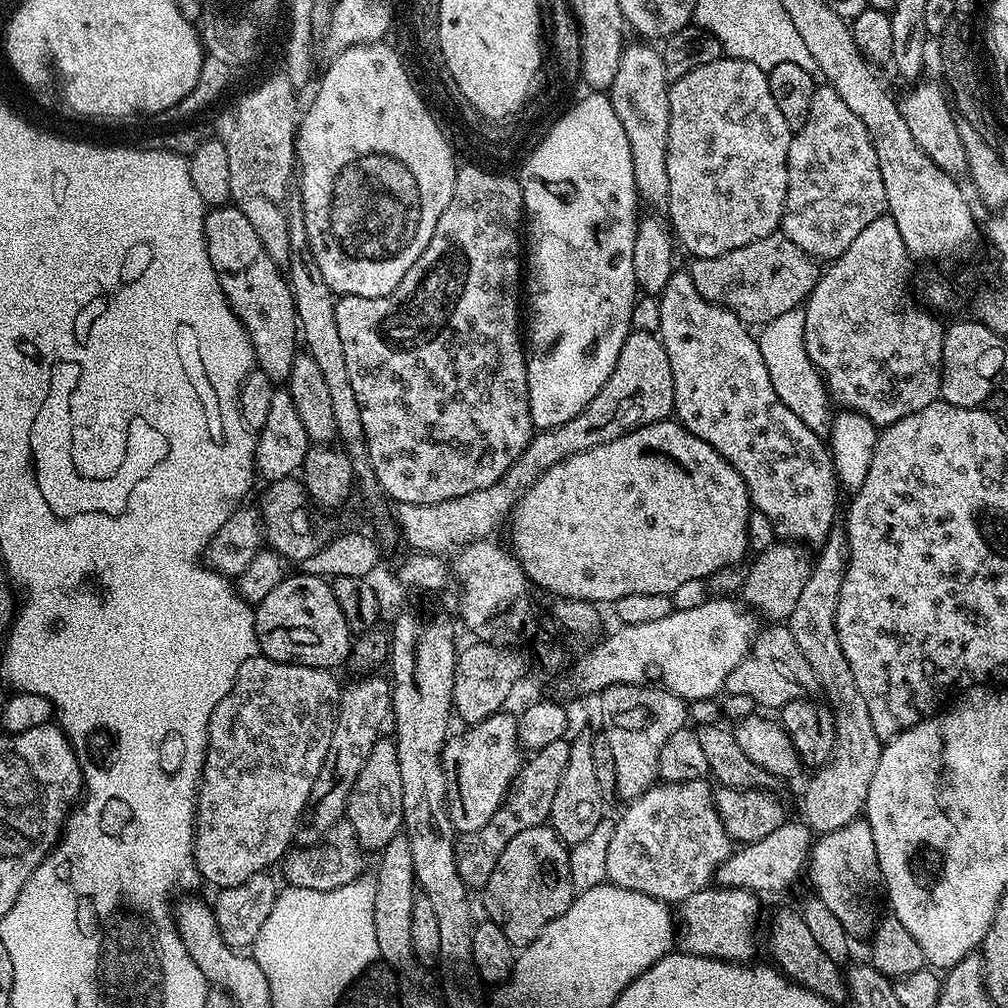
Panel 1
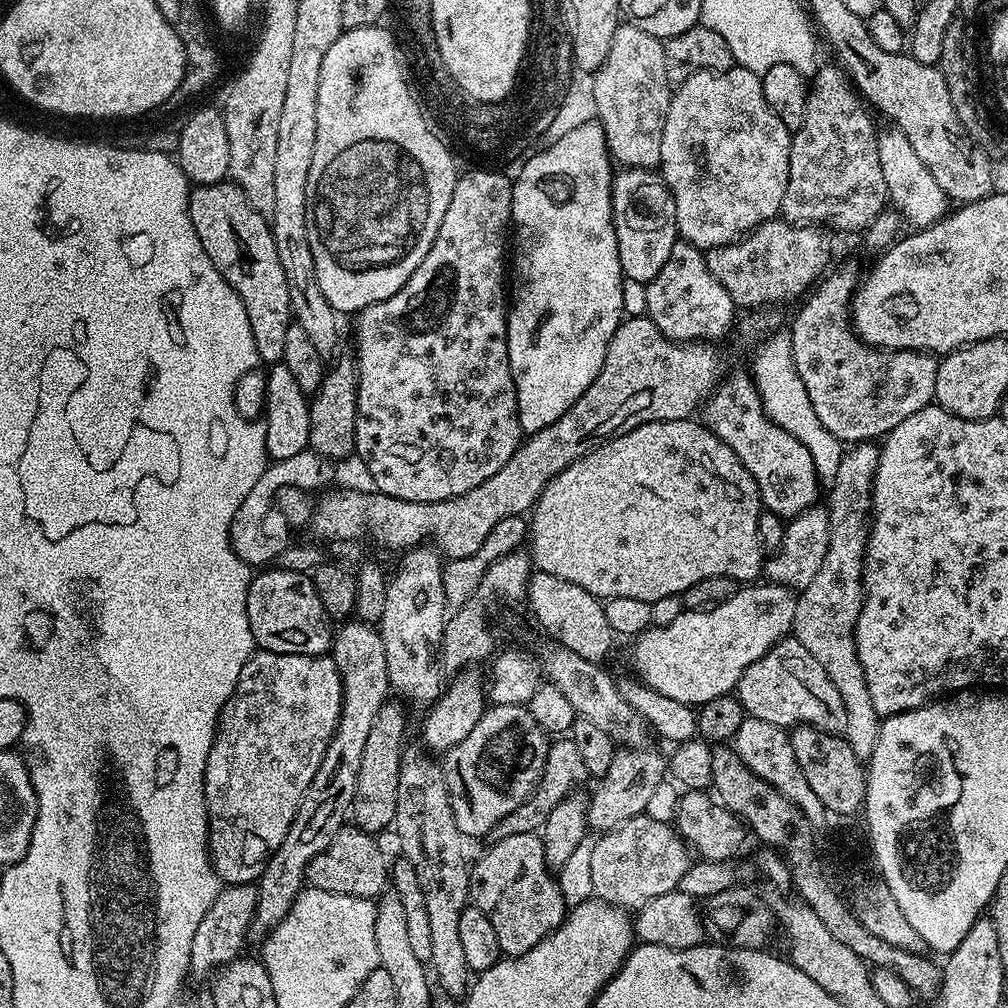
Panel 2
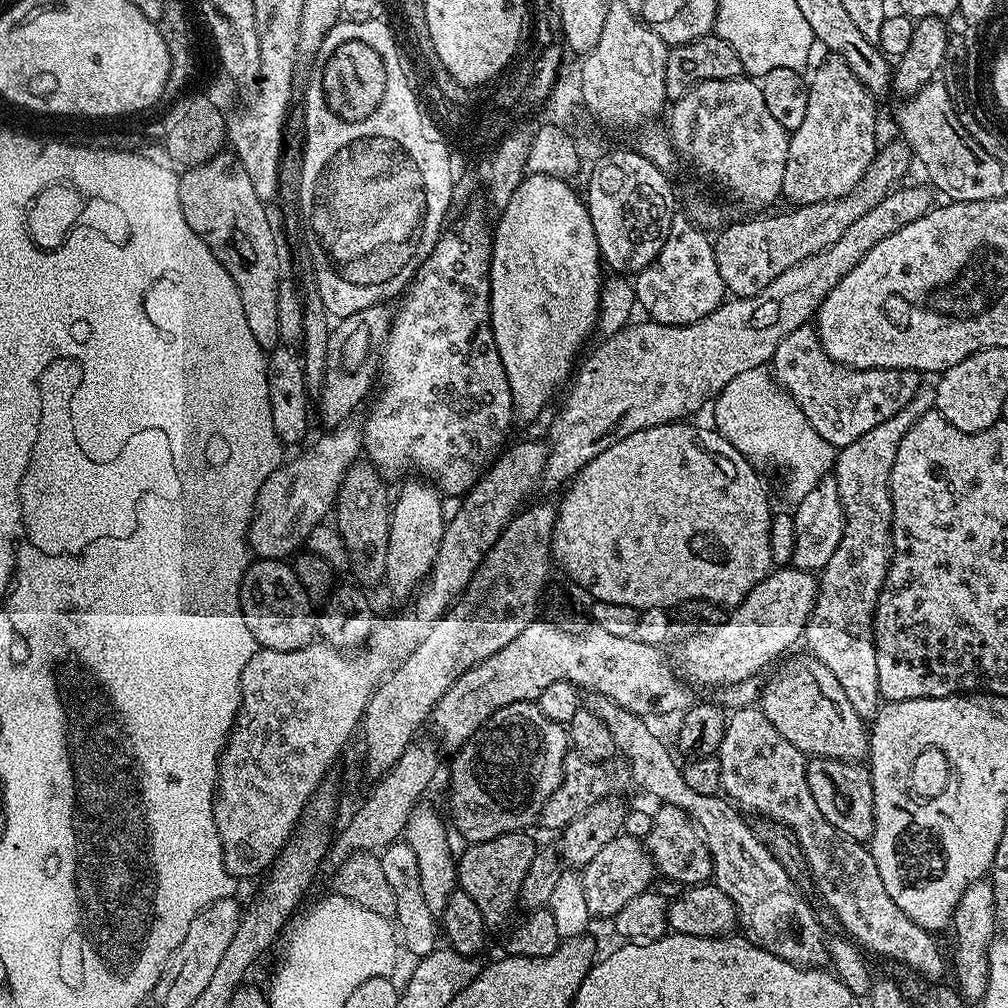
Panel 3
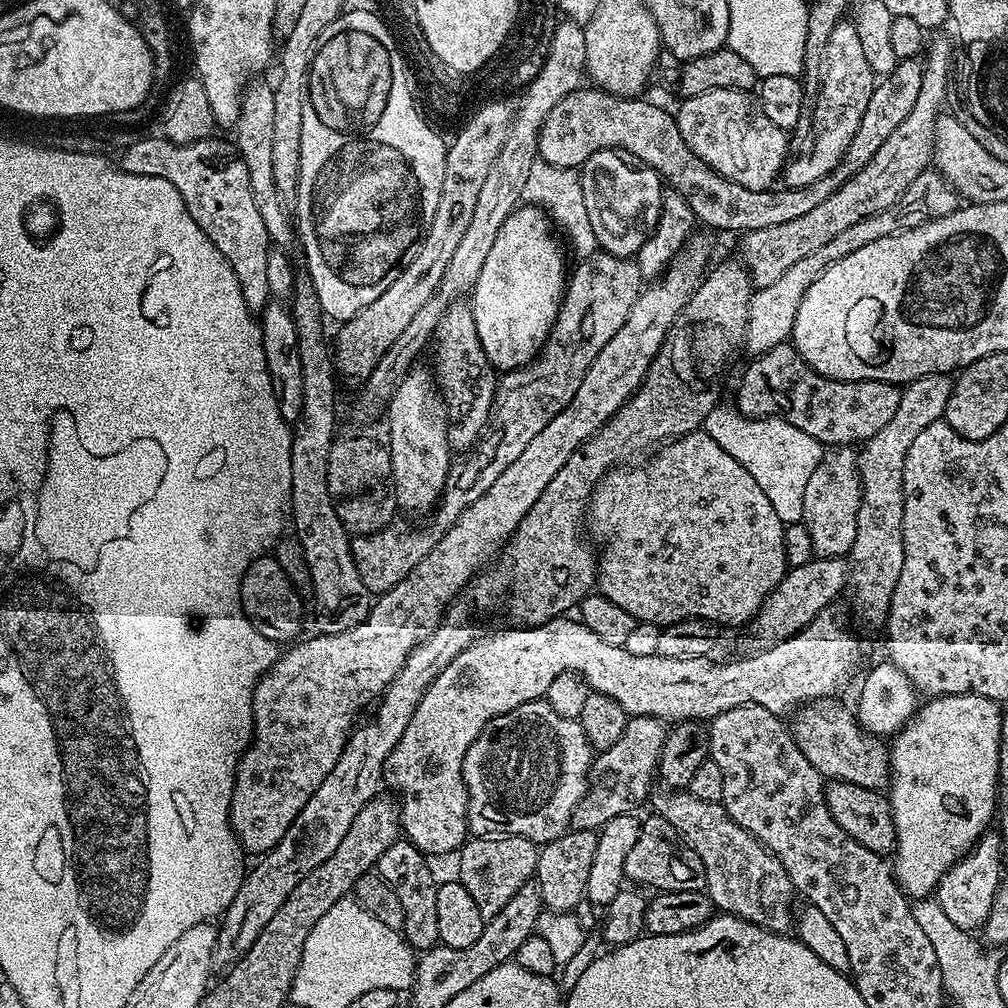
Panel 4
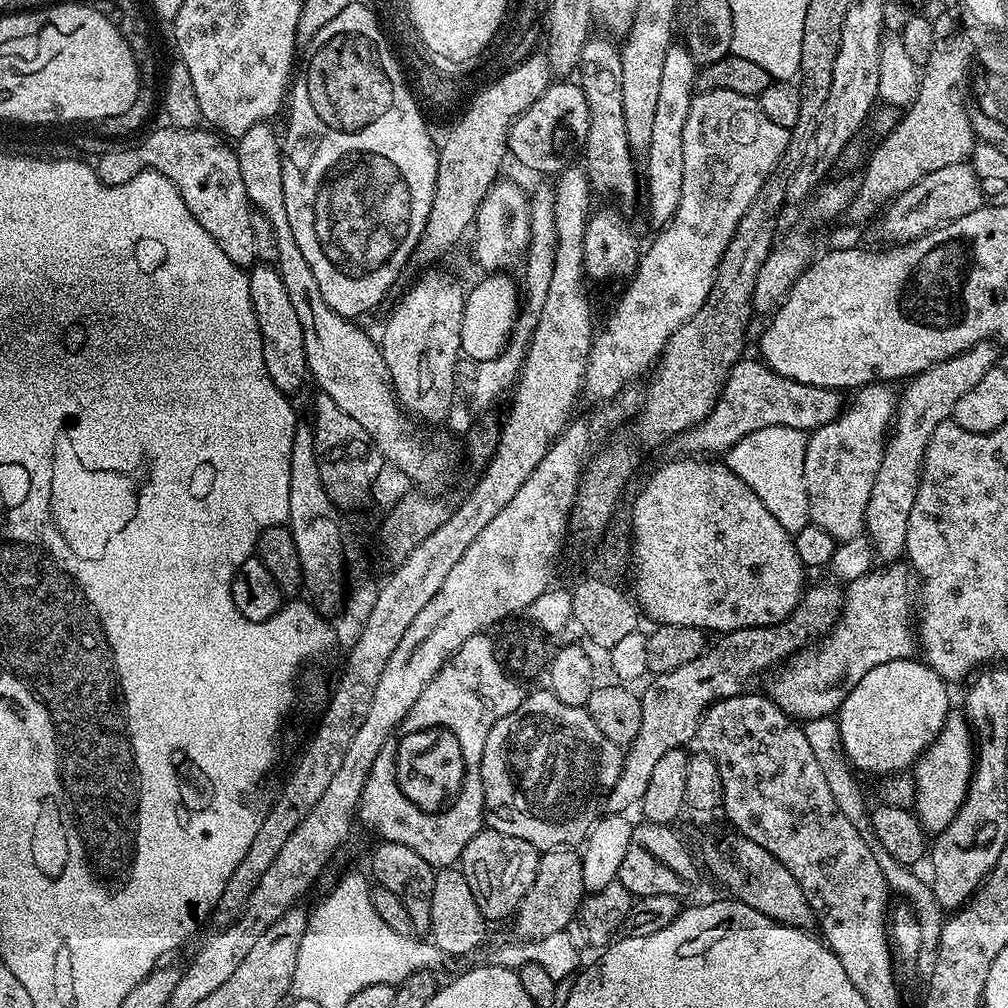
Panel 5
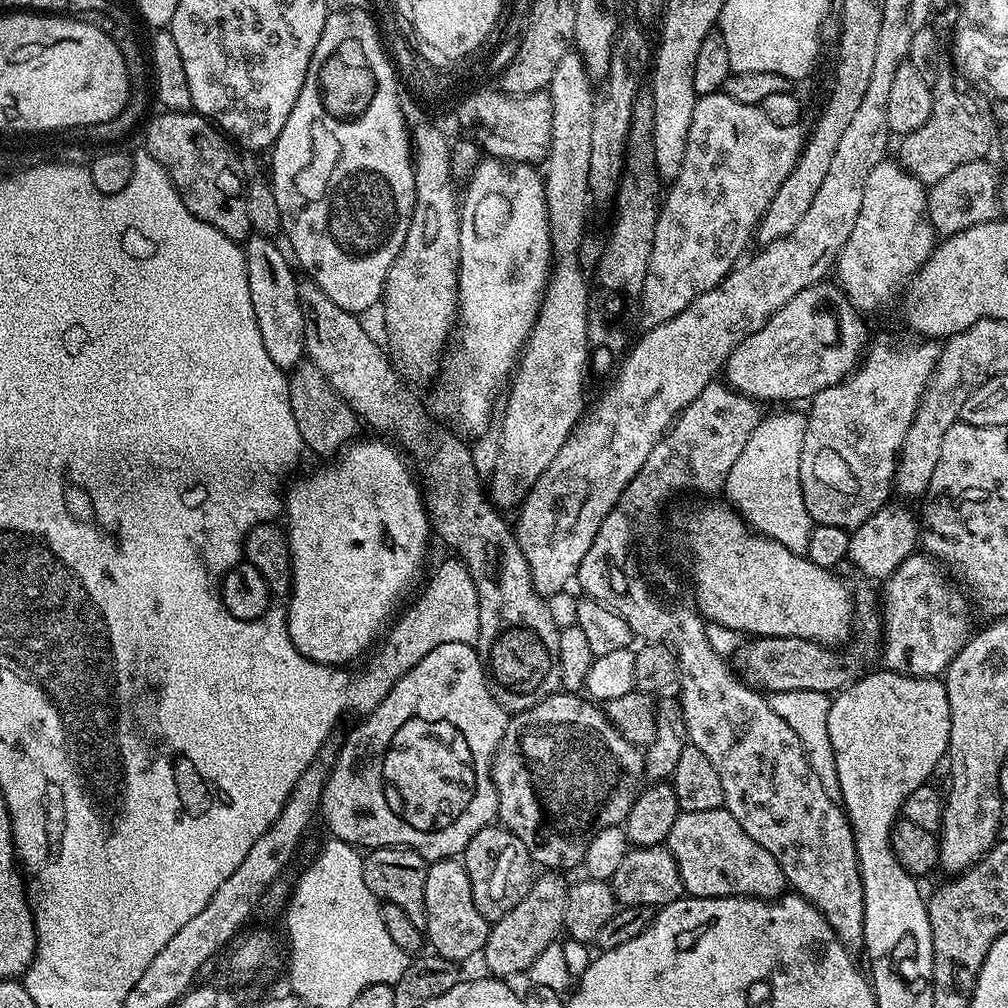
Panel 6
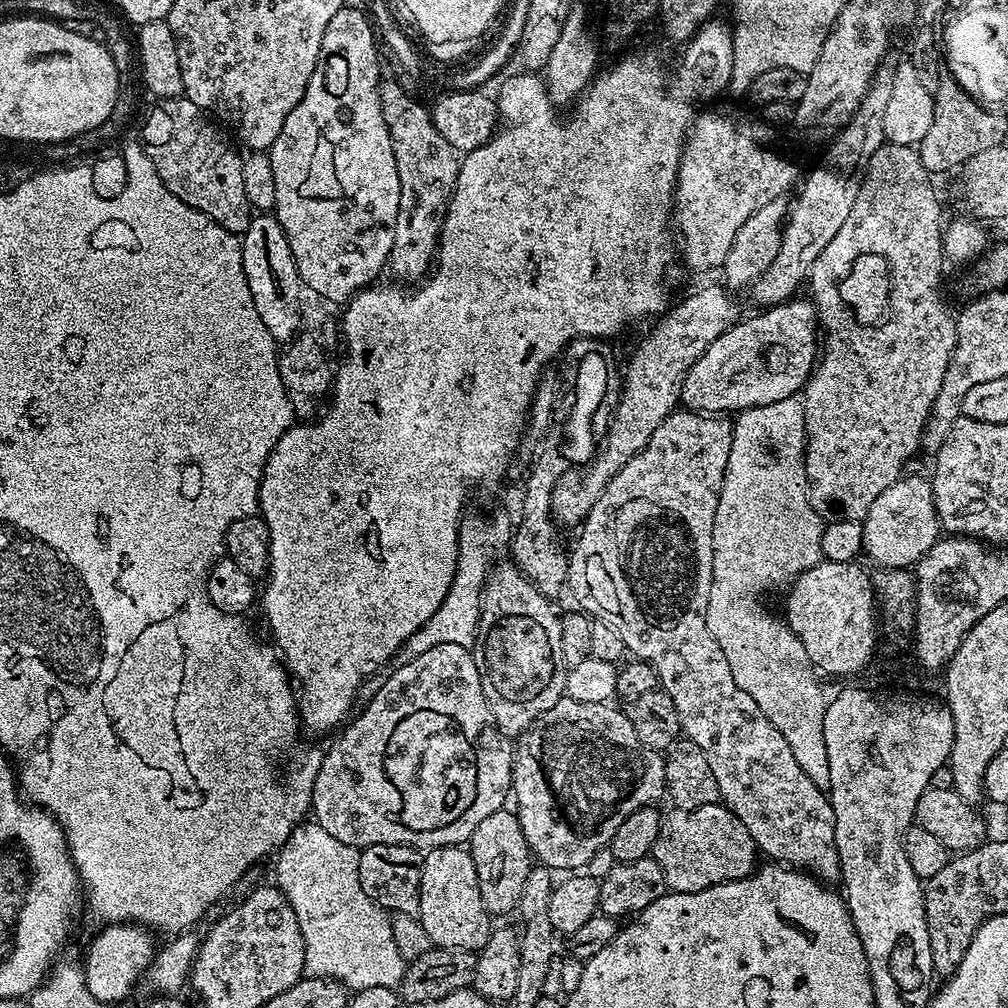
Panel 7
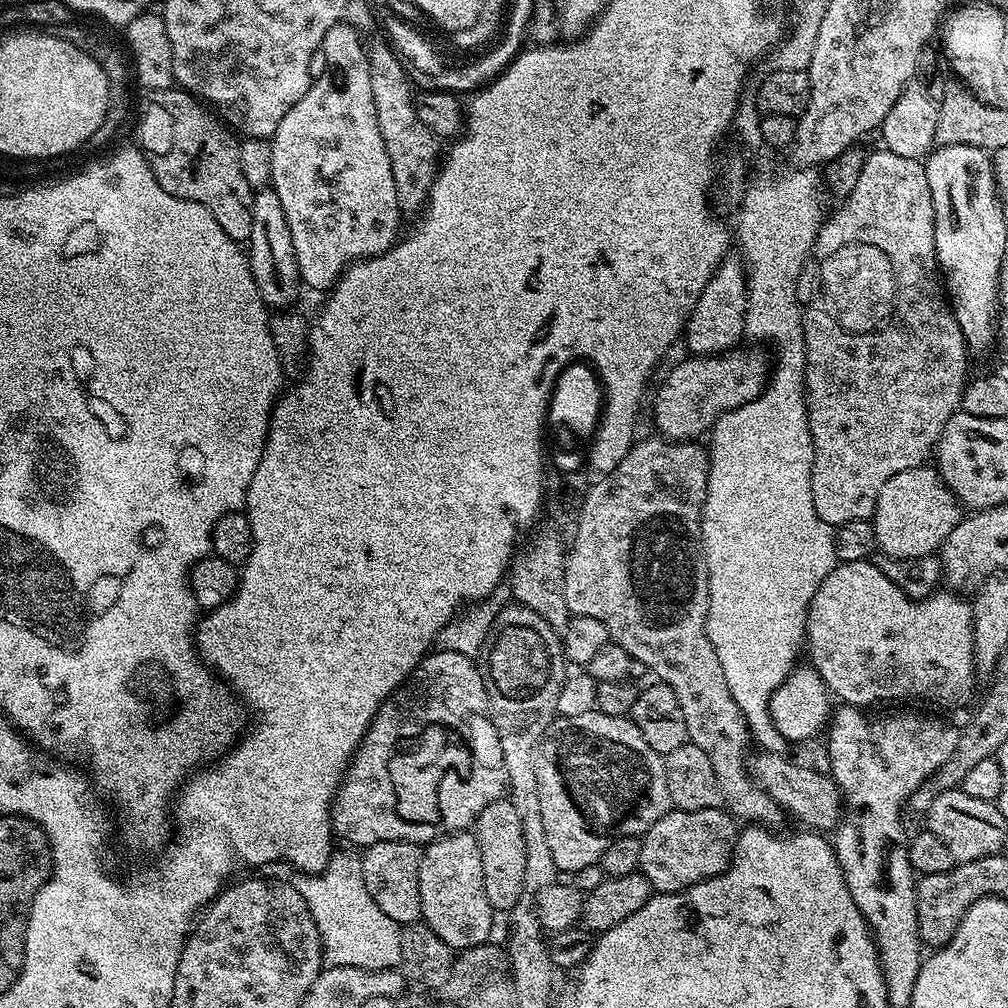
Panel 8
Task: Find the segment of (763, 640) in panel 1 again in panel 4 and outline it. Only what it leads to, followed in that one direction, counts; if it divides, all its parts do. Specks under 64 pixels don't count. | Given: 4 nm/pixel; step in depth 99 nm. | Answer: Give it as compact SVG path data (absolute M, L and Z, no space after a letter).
M836 698L813 700L811 704L797 708L790 720L790 731L796 745L802 754L806 754L810 766L828 780L845 780L867 788L887 789L892 778L889 745L864 731L855 711L840 702Z

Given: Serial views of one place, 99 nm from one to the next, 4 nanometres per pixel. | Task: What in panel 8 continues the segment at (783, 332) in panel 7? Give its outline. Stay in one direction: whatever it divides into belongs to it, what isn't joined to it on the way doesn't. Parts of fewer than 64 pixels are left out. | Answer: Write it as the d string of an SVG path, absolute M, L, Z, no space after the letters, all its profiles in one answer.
M740 351L692 356L665 374L652 404L652 416L661 437L673 442L695 441L703 432L705 435L721 416L764 393L770 368L764 365L763 354Z

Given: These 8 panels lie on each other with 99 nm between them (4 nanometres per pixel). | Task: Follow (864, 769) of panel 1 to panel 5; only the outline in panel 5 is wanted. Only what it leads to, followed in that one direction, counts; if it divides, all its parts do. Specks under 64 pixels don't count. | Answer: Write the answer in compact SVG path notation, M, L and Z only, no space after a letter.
M992 342L976 344L954 358L946 358L946 362L938 362L925 372L919 372L903 385L904 393L901 391L898 396L894 427L884 445L882 466L878 466L878 478L870 492L864 519L866 535L872 541L875 555L879 559L881 556L884 562L896 562L905 555L906 526L910 522L910 510L914 510L920 471L934 430L950 419L958 398L962 398L966 390L974 390L982 374L998 363L996 348Z

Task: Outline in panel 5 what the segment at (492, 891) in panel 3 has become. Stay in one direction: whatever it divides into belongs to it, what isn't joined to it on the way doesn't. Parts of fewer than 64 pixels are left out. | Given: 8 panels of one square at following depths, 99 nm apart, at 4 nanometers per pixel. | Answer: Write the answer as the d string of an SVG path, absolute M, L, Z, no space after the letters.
M485 827L470 842L466 842L466 850L462 850L458 867L464 873L466 882L470 882L470 891L474 893L474 902L478 902L478 910L482 910L485 921L504 920L513 915L520 907L522 898L526 898L526 890L534 886L534 874L538 874L538 862L541 853L530 842L522 838L510 838L510 834L495 832Z

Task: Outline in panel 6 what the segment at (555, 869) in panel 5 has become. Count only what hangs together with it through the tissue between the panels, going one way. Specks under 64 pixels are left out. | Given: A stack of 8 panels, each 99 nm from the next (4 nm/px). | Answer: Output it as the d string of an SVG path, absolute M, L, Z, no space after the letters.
M544 874L544 877L537 879L531 890L526 894L526 898L522 898L522 902L518 902L518 906L514 906L514 910L510 910L500 920L495 921L488 929L488 941L482 953L484 964L489 968L491 975L496 978L513 978L519 972L526 973L533 967L535 960L548 947L550 947L557 939L556 935L561 935L564 927L564 915L566 914L566 898L568 897L569 885L563 884L559 880L559 875Z

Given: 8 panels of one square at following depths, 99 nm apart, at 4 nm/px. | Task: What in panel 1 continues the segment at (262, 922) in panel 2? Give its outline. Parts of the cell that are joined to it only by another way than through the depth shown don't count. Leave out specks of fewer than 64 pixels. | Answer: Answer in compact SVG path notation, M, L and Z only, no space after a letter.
M372 674L361 675L364 676L361 680L343 685L340 705L336 707L336 725L330 738L330 750L326 750L326 758L322 762L322 770L318 770L318 778L314 778L314 786L310 786L310 798L294 837L297 845L320 843L332 831L334 822L345 819L354 782L362 766L366 766L366 758L370 758L374 742L381 739L380 727L392 711L392 685L385 677L383 680L380 676L368 675Z

